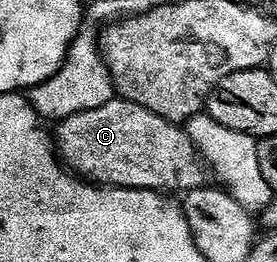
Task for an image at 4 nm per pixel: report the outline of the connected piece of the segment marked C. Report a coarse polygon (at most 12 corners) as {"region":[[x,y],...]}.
{"region":[[128,99],[58,120],[96,185],[186,193],[208,168],[186,130]]}

